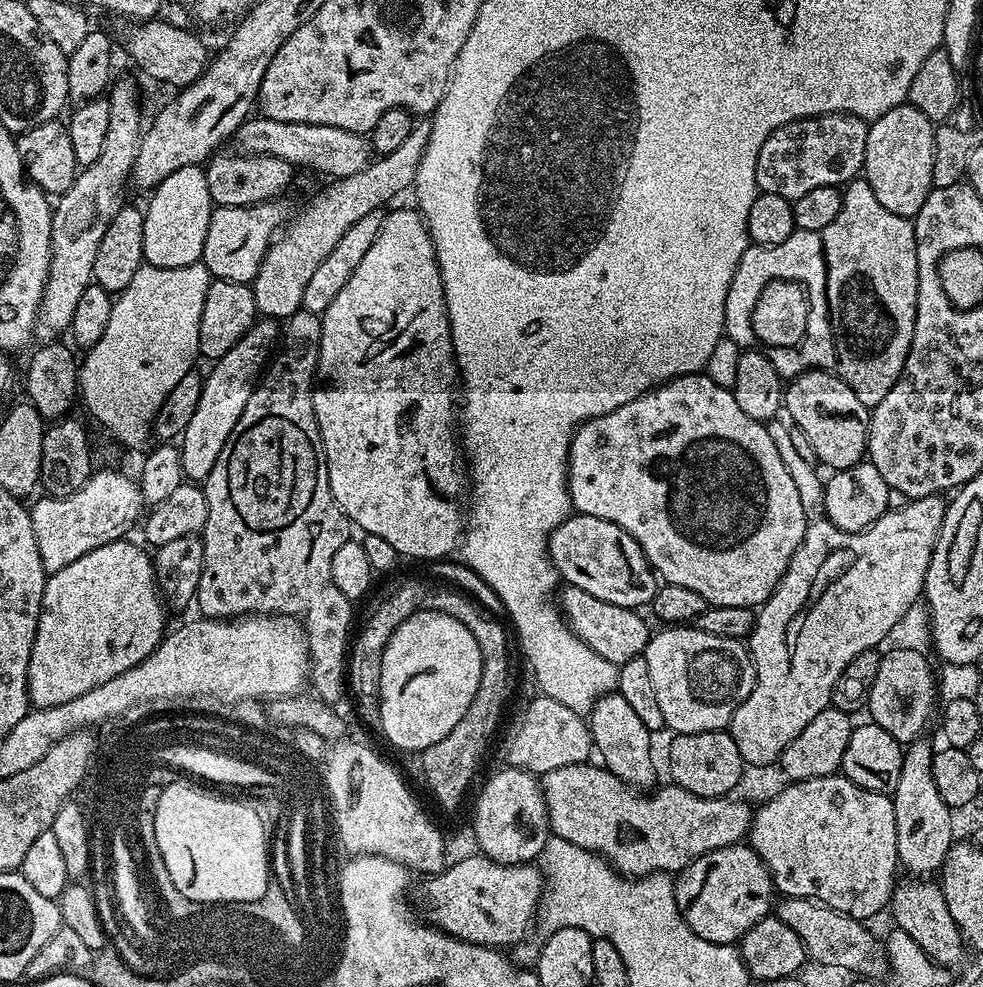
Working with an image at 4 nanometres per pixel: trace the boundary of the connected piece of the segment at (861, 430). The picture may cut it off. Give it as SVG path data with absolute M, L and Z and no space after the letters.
M813 370L795 377L785 387L783 411L787 419L814 446L817 461L828 470L849 468L861 463L868 451L870 409L858 402L858 394L842 378L832 372Z

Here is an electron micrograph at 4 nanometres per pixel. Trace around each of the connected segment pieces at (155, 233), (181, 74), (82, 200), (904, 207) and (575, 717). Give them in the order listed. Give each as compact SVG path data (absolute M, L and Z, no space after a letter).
M196 164L179 167L162 183L156 185L151 196L148 206L145 206L143 211L145 263L163 269L199 263L204 255L206 232L214 207L204 168Z
M153 18L135 26L128 26L124 32L124 48L128 56L152 80L165 80L179 90L192 84L210 63L210 51L192 32L167 24L161 18Z
M117 79L111 85L106 99L110 106L110 123L106 125L106 143L98 154L95 162L90 166L80 168L76 173L70 190L66 190L55 201L52 209L52 249L50 250L50 270L46 278L46 286L42 290L42 302L36 311L36 326L34 336L40 342L52 342L55 336L60 336L72 327L74 310L78 306L78 298L82 298L82 290L93 283L92 271L94 270L94 258L98 254L98 246L106 234L106 226L114 218L114 214L122 207L119 201L122 188L129 181L132 173L134 158L138 156L138 146L142 135L142 123L140 124L140 100L136 97L136 88L128 80Z
M907 102L894 110L886 110L886 114L869 123L862 176L868 181L870 190L874 190L874 198L878 198L886 210L915 218L924 209L926 198L933 189L935 137L933 121Z
M536 694L513 718L504 736L503 763L509 768L523 768L526 772L543 774L562 766L583 764L593 752L592 731L588 728L587 719L546 694Z

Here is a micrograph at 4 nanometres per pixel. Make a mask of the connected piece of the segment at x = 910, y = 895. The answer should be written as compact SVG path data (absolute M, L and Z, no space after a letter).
M904 878L892 889L890 913L895 927L899 931L910 934L918 946L935 964L941 968L955 970L964 960L966 944L960 935L954 918L950 918L950 906L946 906L946 898L942 894L939 883L928 878Z

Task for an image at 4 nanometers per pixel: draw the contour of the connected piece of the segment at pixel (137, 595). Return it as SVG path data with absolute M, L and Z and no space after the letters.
M125 538L98 546L98 550L82 554L82 558L45 579L40 617L28 662L28 699L33 709L62 706L62 702L82 698L82 694L94 690L94 686L110 682L110 678L118 678L118 674L138 666L160 645L166 632L166 608L156 586L152 556L130 541Z

